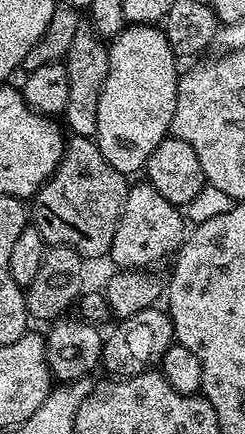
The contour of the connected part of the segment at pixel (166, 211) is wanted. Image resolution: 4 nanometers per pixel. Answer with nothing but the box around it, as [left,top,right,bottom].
[108,181,184,269]

